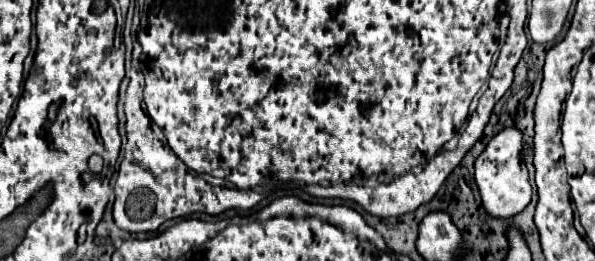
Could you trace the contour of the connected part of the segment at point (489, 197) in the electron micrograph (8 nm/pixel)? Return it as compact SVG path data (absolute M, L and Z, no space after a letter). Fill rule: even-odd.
M505 128L489 140L487 148L475 162L475 182L479 186L481 204L493 218L511 220L513 216L523 212L531 200L531 184L527 178L527 166L521 162L521 150L521 132L517 128Z

